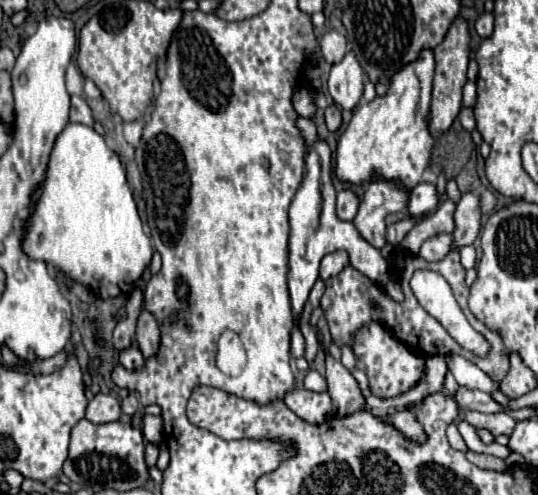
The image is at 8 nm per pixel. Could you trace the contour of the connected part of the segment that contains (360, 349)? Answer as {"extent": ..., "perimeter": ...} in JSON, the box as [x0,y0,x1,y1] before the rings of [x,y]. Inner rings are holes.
{"extent":[353,323,425,399],"perimeter":[[[369,323],[357,333],[355,343],[353,343],[353,353],[355,353],[357,361],[367,371],[367,377],[369,377],[369,383],[371,383],[371,393],[381,397],[381,399],[389,399],[389,397],[397,397],[401,393],[407,393],[423,377],[424,366],[419,365],[425,365],[425,358],[417,357],[415,353],[407,351],[405,345],[401,345],[389,333],[389,329],[385,329],[379,323]]]}

